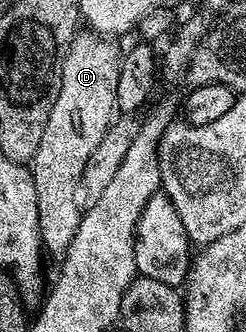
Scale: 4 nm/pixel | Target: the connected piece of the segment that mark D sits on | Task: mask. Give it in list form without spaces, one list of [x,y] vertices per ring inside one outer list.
[[[82,30],[75,35],[73,42],[70,44],[70,53],[64,58],[64,70],[62,71],[62,85],[60,86],[60,94],[56,94],[56,106],[52,106],[52,114],[48,114],[48,122],[44,126],[44,135],[40,138],[40,146],[36,146],[36,154],[34,155],[34,159],[32,161],[32,175],[34,178],[34,185],[36,186],[36,206],[38,207],[38,229],[40,230],[40,238],[42,239],[42,246],[43,249],[47,253],[50,252],[52,255],[55,256],[55,258],[61,257],[65,252],[68,250],[68,246],[72,242],[72,238],[76,234],[76,230],[80,226],[80,222],[82,221],[82,214],[84,211],[83,205],[78,205],[78,192],[80,196],[80,189],[82,188],[82,175],[84,174],[84,166],[88,166],[88,158],[92,158],[92,150],[96,150],[96,146],[100,146],[100,138],[104,138],[104,134],[108,129],[110,129],[110,122],[111,120],[115,119],[116,116],[116,105],[114,103],[114,99],[116,98],[116,82],[118,81],[118,75],[120,74],[120,66],[122,65],[122,57],[120,55],[120,48],[117,48],[116,45],[114,45],[115,41],[113,39],[99,36],[96,32],[91,32],[89,30]]]

